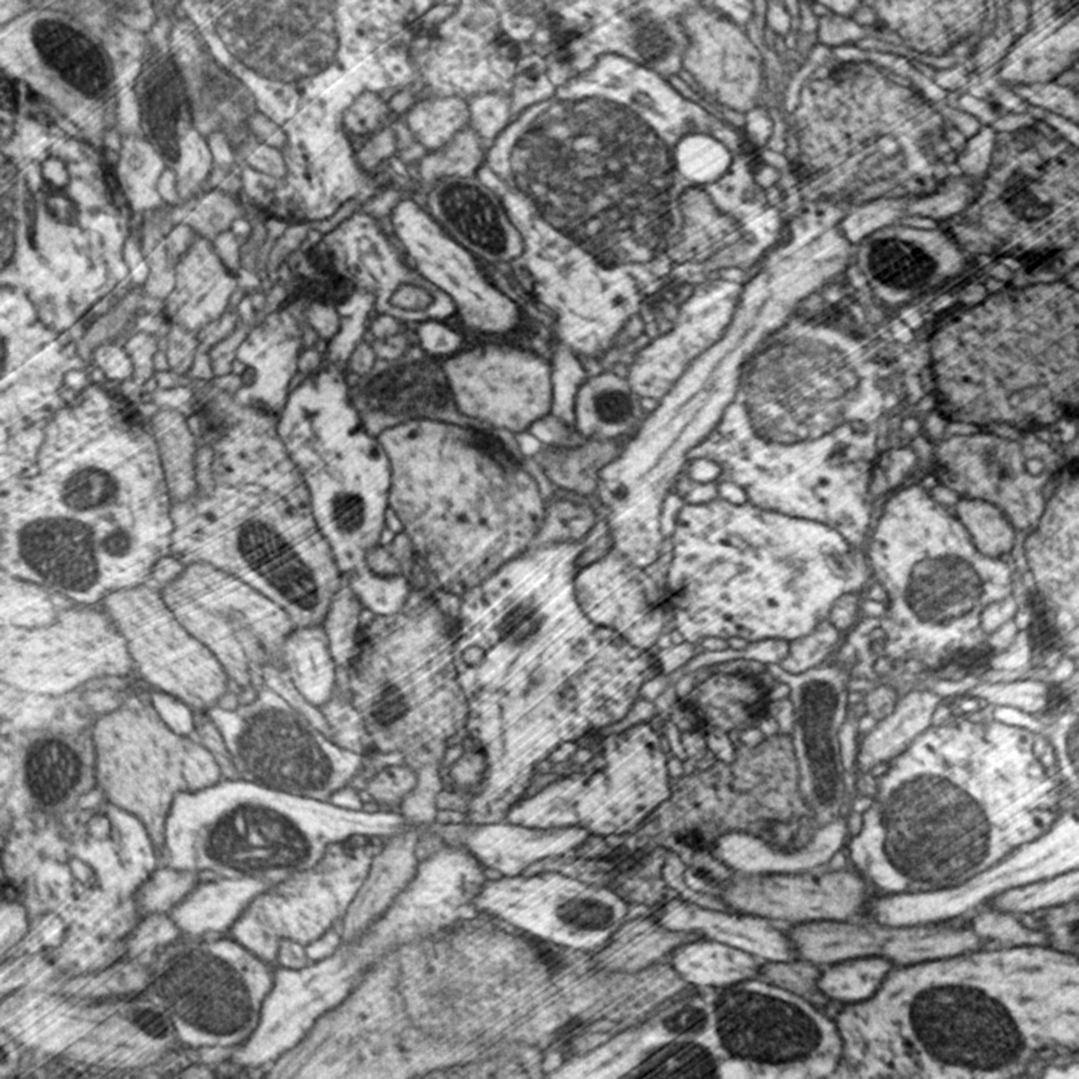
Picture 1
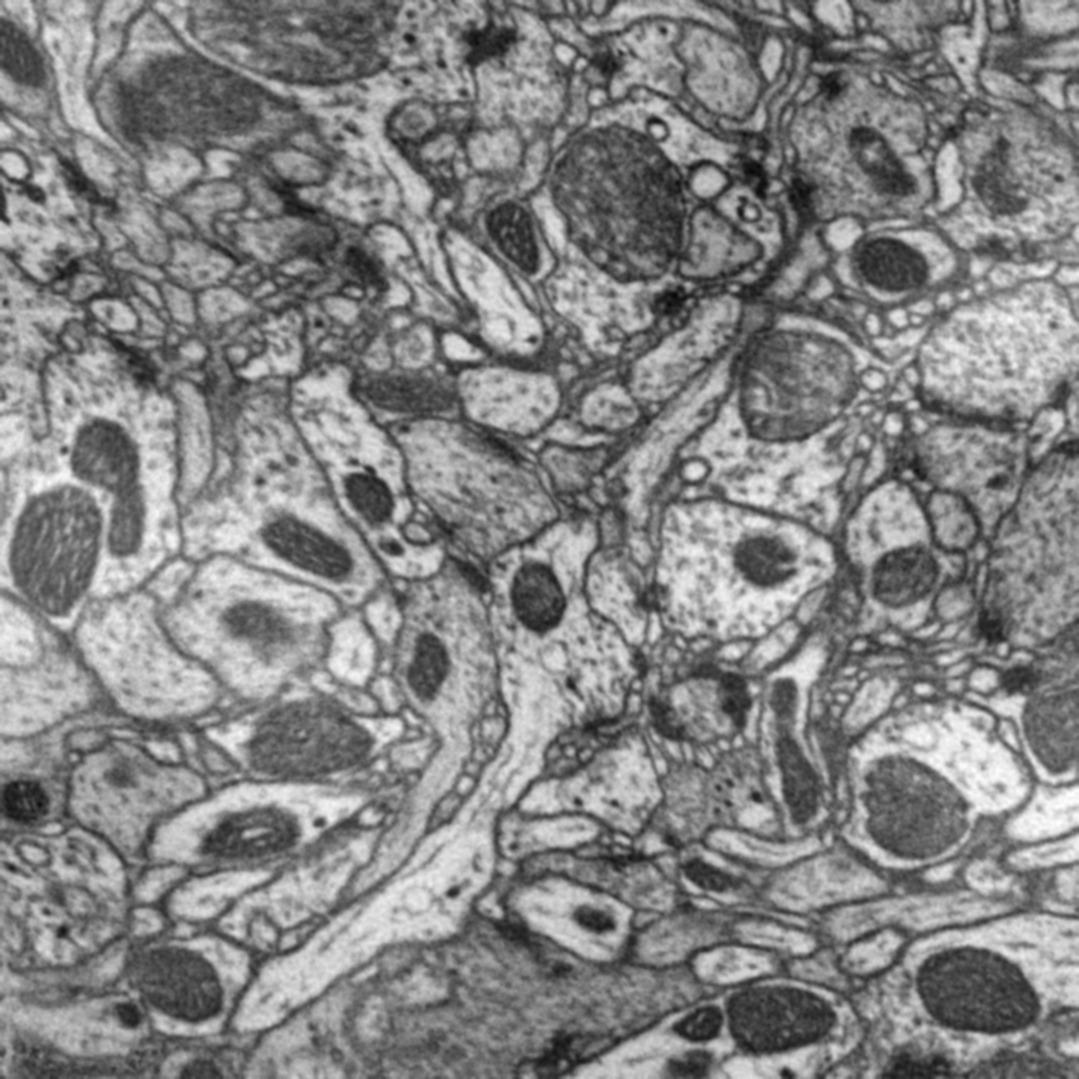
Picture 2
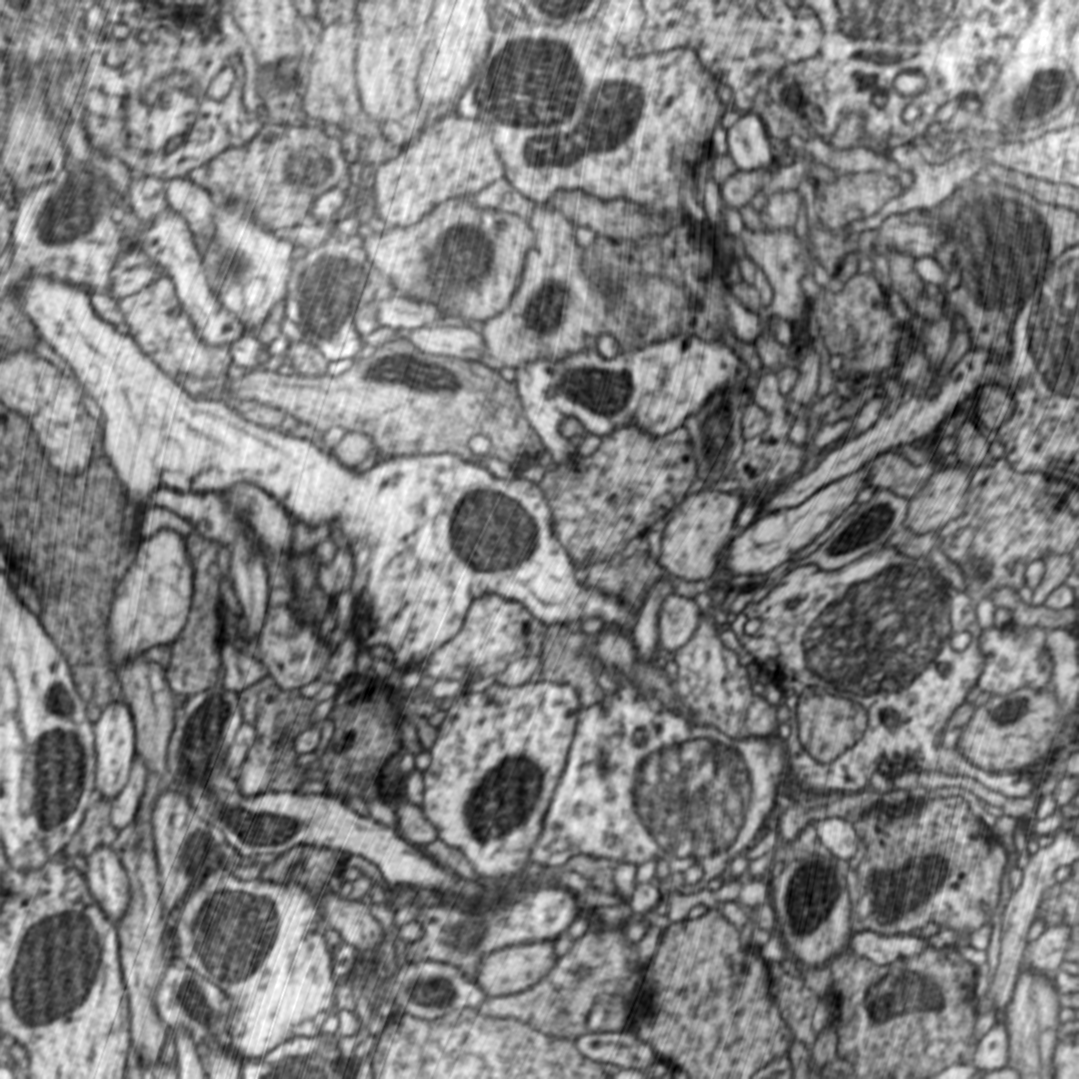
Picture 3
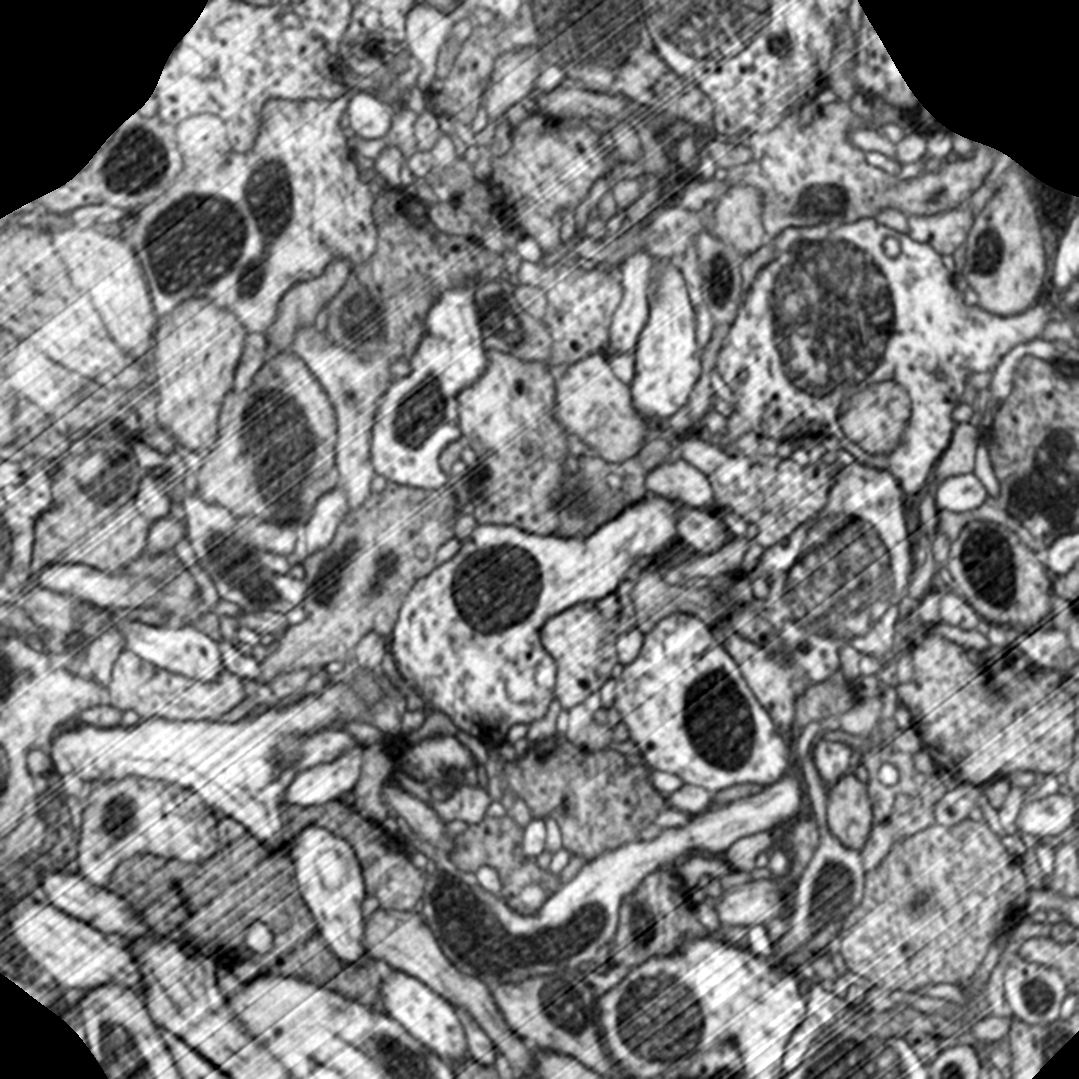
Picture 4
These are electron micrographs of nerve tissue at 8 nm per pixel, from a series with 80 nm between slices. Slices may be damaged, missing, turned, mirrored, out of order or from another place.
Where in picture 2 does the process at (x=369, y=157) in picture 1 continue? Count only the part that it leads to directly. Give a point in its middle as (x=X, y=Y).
(x=441, y=149)

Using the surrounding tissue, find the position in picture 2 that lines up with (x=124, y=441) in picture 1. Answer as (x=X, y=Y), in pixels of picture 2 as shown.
(x=135, y=397)

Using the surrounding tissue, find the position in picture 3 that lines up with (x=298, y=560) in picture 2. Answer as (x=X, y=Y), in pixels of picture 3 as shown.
(x=532, y=296)

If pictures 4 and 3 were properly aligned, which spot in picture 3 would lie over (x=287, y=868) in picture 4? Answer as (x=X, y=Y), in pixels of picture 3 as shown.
(x=122, y=560)

